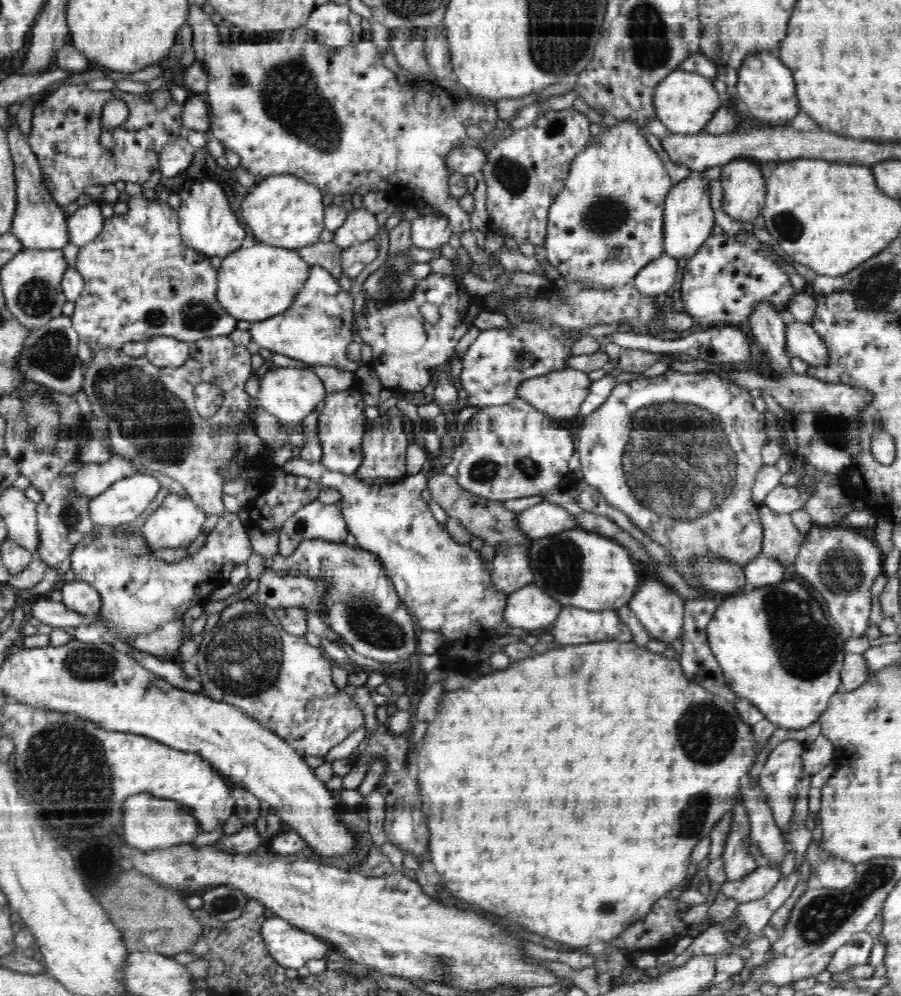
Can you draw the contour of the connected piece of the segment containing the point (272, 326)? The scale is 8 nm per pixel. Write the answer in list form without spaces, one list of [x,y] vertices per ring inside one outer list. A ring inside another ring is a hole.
[[[320,265],[310,267],[309,275],[292,304],[279,315],[251,323],[251,340],[272,353],[282,354],[302,361],[309,366],[334,366],[340,370],[354,372],[359,362],[347,356],[348,346],[353,342],[352,320],[354,320],[354,296],[342,289],[338,279]]]

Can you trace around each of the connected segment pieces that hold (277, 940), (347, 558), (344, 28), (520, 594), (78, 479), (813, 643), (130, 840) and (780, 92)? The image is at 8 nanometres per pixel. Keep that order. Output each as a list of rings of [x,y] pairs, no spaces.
[[[278,916],[267,918],[262,923],[260,934],[269,954],[285,969],[297,970],[308,960],[326,959],[333,949],[324,939],[304,932]]]
[[[312,538],[312,540],[302,540],[290,556],[277,553],[271,558],[269,566],[279,573],[298,572],[308,577],[324,579],[326,581],[324,605],[327,608],[329,626],[358,654],[380,662],[396,664],[416,652],[418,630],[415,622],[409,614],[408,607],[397,595],[394,583],[387,576],[386,568],[374,552],[368,552],[351,541],[332,542],[322,538]]]
[[[322,4],[311,12],[304,29],[312,30],[313,38],[324,46],[345,47],[352,40],[352,27],[348,23],[350,11],[348,4]]]
[[[527,584],[508,594],[505,608],[507,626],[530,631],[554,624],[564,607],[544,589]]]
[[[117,454],[110,455],[103,463],[86,464],[74,474],[74,489],[78,495],[98,496],[114,482],[133,476],[139,470],[130,460]]]
[[[784,580],[772,586],[744,590],[723,599],[714,618],[705,628],[725,683],[738,696],[748,699],[771,723],[778,728],[801,729],[819,720],[828,708],[830,697],[841,690],[841,672],[845,659],[843,638],[802,582]]]
[[[134,794],[126,798],[123,810],[124,837],[128,846],[138,851],[172,848],[178,844],[192,844],[192,838],[202,832],[194,816],[184,810],[154,810],[150,794]]]
[[[760,51],[748,55],[737,70],[737,77],[738,98],[759,121],[769,122],[774,126],[786,126],[786,122],[791,121],[800,112],[794,88],[796,81],[793,79],[792,71],[780,60],[777,52]]]

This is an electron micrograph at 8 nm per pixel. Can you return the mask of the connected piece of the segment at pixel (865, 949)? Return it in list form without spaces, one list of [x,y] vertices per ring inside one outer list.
[[[865,930],[854,933],[849,942],[836,950],[831,957],[832,961],[826,967],[825,976],[844,972],[848,967],[856,966],[856,964],[868,965],[872,948],[876,942],[873,936]]]

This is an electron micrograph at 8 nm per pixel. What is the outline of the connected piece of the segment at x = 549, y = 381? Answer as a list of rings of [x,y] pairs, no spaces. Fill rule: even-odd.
[[[565,368],[526,380],[517,388],[518,398],[557,421],[574,418],[590,392],[590,383],[588,374]]]

